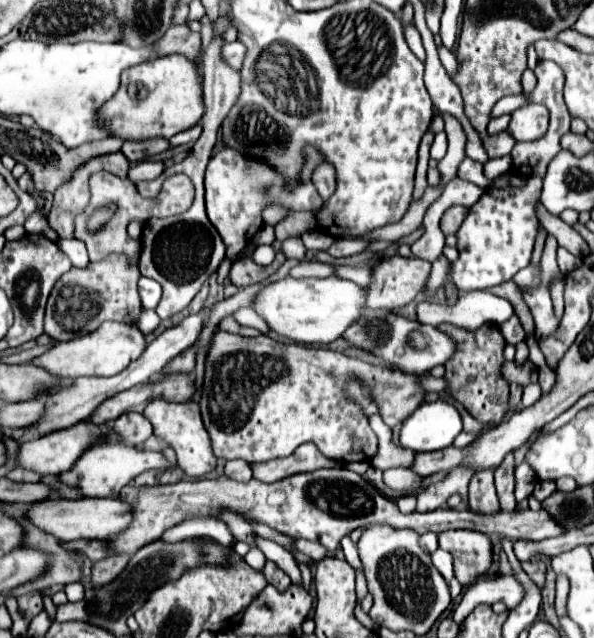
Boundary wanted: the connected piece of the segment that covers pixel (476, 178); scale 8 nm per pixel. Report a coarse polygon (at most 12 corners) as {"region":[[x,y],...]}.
{"region":[[465,158],[457,176],[487,188],[483,164]]}

